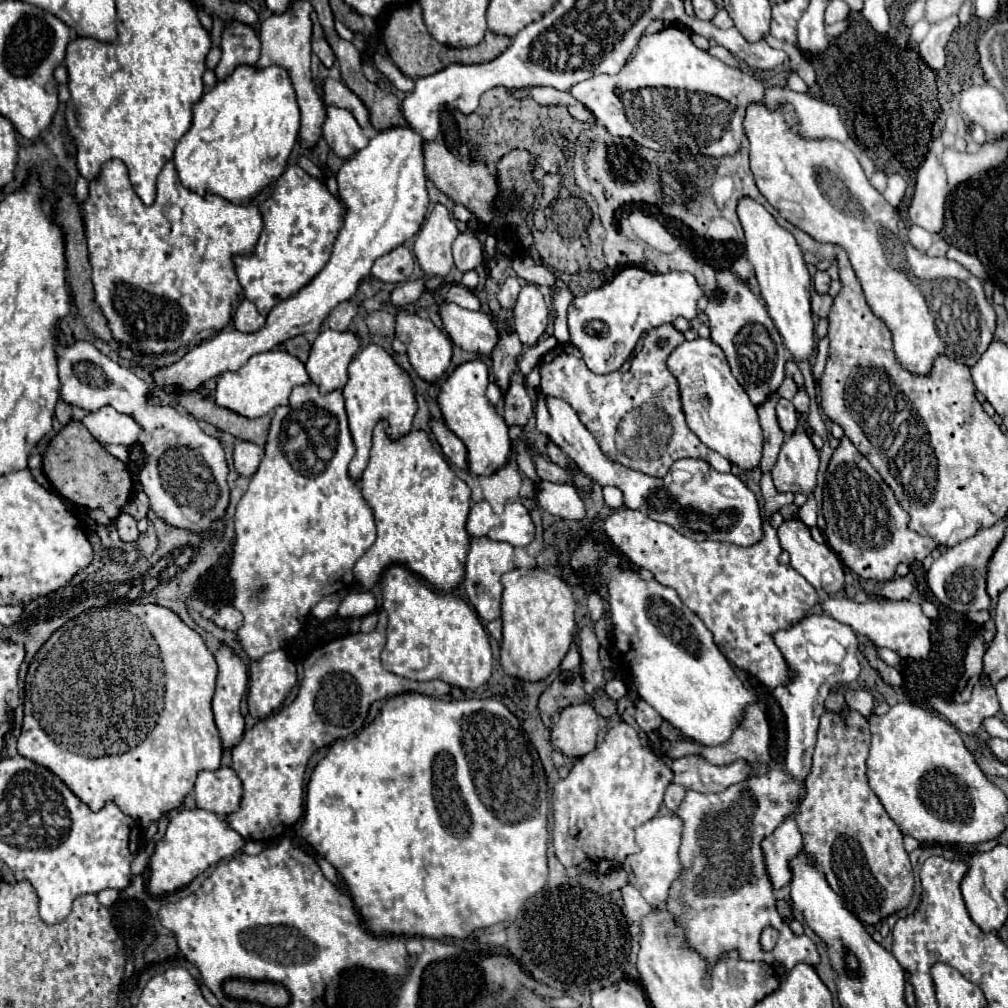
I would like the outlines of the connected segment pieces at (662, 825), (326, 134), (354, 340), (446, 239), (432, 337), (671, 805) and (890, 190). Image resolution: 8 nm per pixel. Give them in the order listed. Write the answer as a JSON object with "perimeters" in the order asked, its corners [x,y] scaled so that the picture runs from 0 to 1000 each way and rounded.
{"perimeters":[[[[659,809],[641,814],[631,824],[631,836],[635,838],[635,846],[621,850],[619,862],[625,868],[625,878],[629,878],[637,890],[647,898],[659,898],[663,894],[663,884],[667,876],[677,868],[675,856],[675,834],[677,834],[677,813],[673,809]]],[[[321,104],[321,108],[323,108],[323,118],[319,124],[319,136],[335,156],[343,158],[347,150],[363,146],[367,138],[361,134],[359,126],[355,124],[355,120],[347,110],[333,104]]],[[[319,328],[304,358],[304,368],[319,388],[339,386],[345,378],[345,362],[359,342],[359,334],[351,328]]],[[[433,201],[419,229],[411,239],[411,253],[423,273],[444,273],[448,267],[448,241],[454,235],[454,225],[442,203]]],[[[401,307],[395,309],[393,334],[403,342],[405,356],[419,376],[433,378],[444,366],[448,354],[446,334],[427,316]]],[[[667,777],[667,779],[661,783],[661,789],[659,789],[659,799],[661,799],[665,805],[671,805],[671,803],[675,801],[675,797],[677,797],[679,789],[681,789],[681,783],[679,783],[677,779]]],[[[883,174],[881,176],[881,186],[877,189],[877,195],[883,203],[891,205],[891,201],[895,199],[897,195],[897,189],[899,189],[899,180],[893,176],[893,174]]]]}

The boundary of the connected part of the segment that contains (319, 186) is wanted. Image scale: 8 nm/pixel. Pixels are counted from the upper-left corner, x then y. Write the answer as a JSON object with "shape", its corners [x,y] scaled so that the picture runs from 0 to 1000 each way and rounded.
{"shape":[[[286,164],[272,191],[258,203],[258,211],[262,227],[254,245],[248,253],[234,253],[232,263],[242,293],[254,303],[258,313],[264,314],[272,303],[292,295],[319,269],[345,207],[325,189],[321,178],[306,174],[296,164]]]}

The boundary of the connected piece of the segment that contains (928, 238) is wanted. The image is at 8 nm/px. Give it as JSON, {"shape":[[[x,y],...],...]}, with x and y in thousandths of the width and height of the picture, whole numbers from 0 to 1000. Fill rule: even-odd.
{"shape":[[[905,223],[901,225],[901,237],[907,245],[911,245],[913,249],[919,249],[923,243],[925,243],[925,231],[921,231],[919,227],[911,225],[911,223]]]}

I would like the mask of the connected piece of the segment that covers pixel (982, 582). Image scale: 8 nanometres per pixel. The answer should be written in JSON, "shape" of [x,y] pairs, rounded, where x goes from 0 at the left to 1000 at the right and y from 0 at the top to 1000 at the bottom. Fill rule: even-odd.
{"shape":[[[996,515],[990,517],[986,523],[978,527],[970,527],[970,531],[938,545],[938,549],[935,549],[925,559],[925,563],[919,568],[919,578],[935,600],[950,608],[980,604],[982,592],[978,588],[978,555],[982,555],[982,551],[986,549],[986,543],[990,541],[990,535],[994,535],[994,519]]]}

